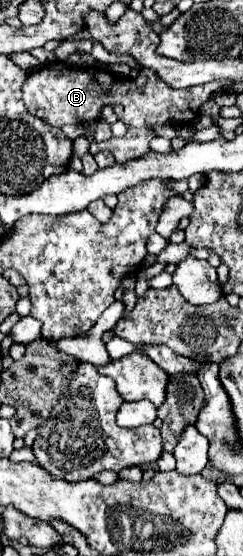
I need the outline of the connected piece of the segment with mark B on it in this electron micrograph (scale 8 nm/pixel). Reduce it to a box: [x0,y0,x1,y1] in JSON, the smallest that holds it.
[22,62,224,164]

